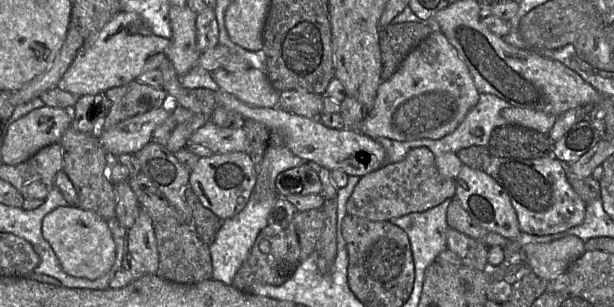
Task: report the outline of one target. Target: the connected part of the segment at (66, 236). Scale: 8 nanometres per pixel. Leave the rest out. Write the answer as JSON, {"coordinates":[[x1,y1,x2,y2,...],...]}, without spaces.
{"coordinates":[[67,204,49,212,42,221,42,234,53,248,62,269,70,276,95,280,114,264,115,242,108,221,78,205]]}

